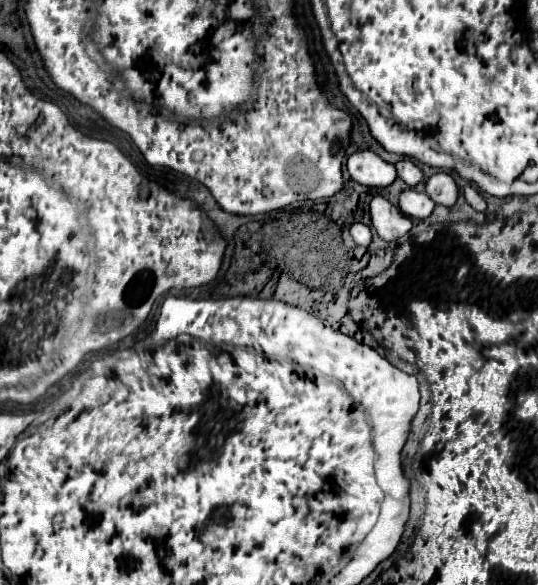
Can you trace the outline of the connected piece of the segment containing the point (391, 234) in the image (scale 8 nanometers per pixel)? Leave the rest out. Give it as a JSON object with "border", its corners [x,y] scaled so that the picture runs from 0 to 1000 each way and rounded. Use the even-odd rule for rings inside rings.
{"border":[[[697,335],[686,349],[690,383],[701,393],[704,407],[716,414],[738,414],[745,403],[753,403],[764,393],[764,373],[742,362],[738,352],[723,349],[712,335]]]}

